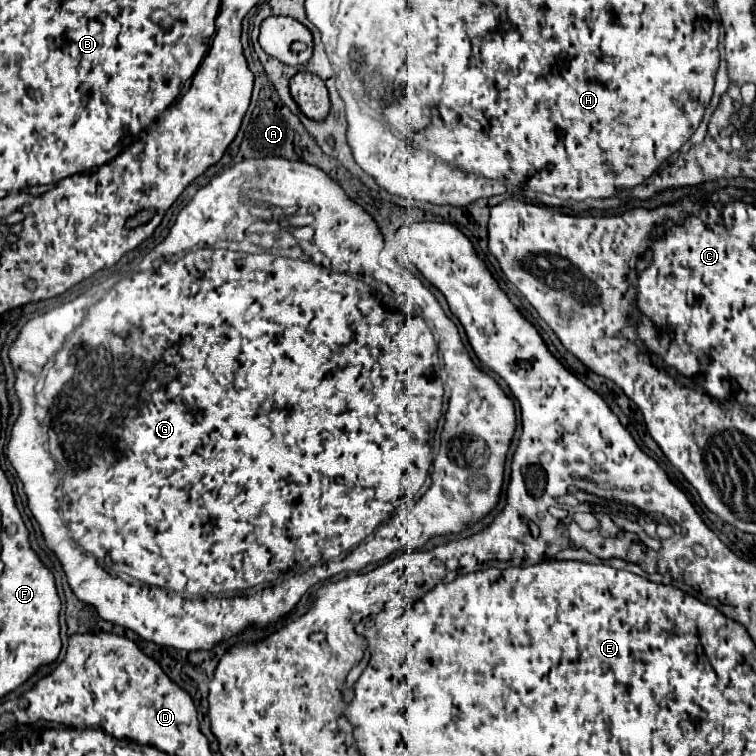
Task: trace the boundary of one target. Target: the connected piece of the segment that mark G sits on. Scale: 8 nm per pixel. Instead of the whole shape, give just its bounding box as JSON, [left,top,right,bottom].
[6,158,516,650]

